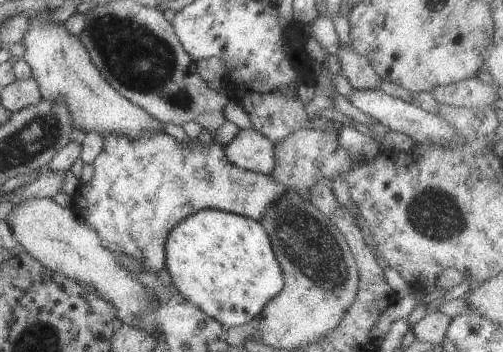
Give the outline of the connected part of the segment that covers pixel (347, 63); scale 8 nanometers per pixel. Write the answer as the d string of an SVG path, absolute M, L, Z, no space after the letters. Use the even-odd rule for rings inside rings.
M340 45L338 59L342 75L349 80L353 89L379 89L381 79L365 56L359 55L352 47Z

